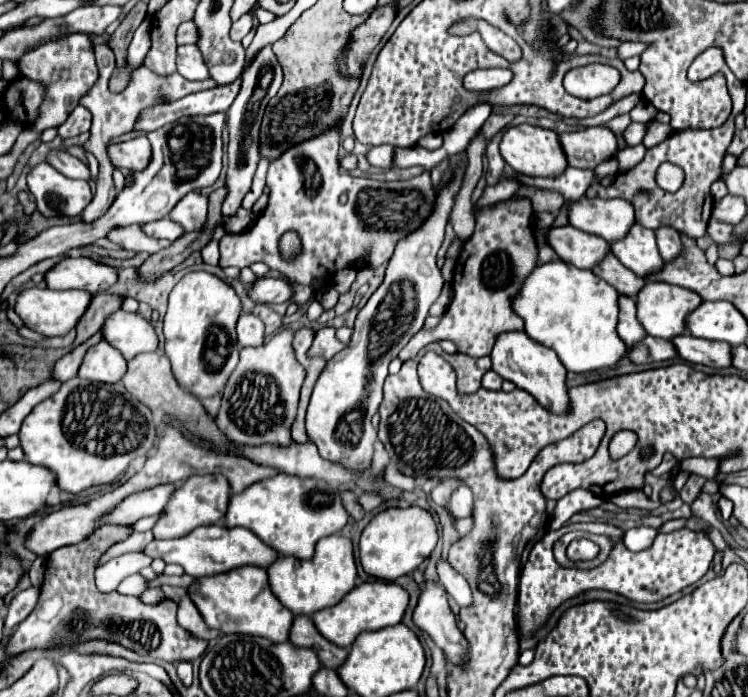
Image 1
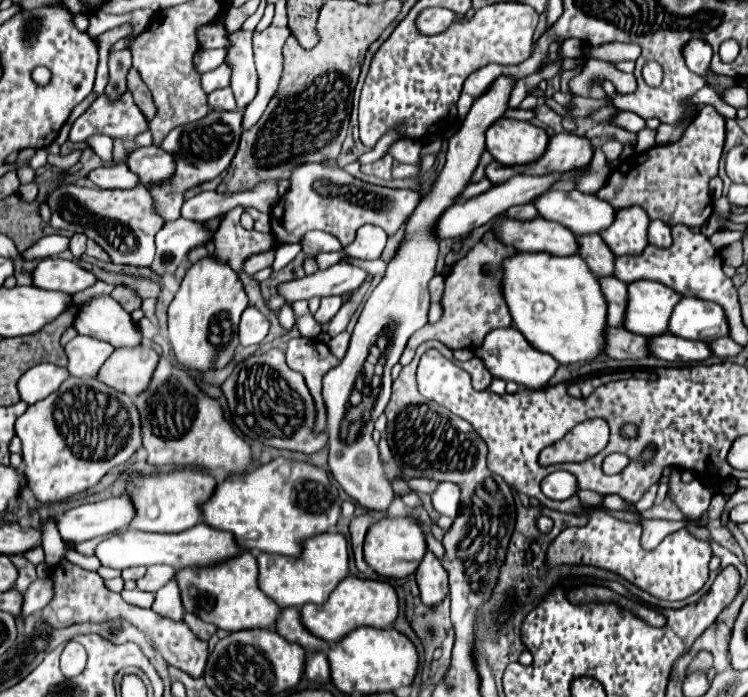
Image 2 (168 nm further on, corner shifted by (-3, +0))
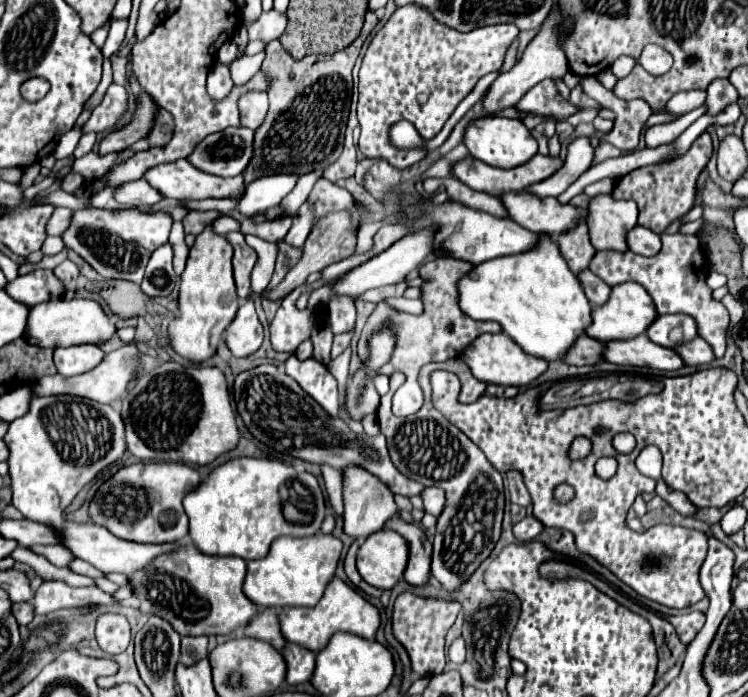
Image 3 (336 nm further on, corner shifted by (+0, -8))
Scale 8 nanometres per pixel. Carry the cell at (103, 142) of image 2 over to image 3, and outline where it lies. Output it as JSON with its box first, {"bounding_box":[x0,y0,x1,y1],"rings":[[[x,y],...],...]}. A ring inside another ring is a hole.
{"bounding_box":[73,134,97,158],"rings":[[[83,134],[81,140],[79,140],[79,144],[77,144],[77,148],[75,148],[75,152],[73,152],[73,156],[81,158],[81,156],[89,154],[95,144],[97,144],[97,136],[95,134]]]}

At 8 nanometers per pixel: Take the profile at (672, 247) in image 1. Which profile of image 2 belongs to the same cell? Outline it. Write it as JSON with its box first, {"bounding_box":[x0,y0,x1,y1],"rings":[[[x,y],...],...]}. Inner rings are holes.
{"bounding_box":[648,220,672,248],"rings":[[[652,220],[650,226],[648,226],[648,242],[652,246],[658,246],[658,248],[668,248],[672,244],[670,226],[666,226],[660,220]]]}

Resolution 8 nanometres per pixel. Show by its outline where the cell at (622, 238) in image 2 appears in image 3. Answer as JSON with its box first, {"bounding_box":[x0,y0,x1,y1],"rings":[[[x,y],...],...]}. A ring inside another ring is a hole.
{"bounding_box":[589,196,637,252],"rings":[[[595,196],[589,204],[589,236],[595,250],[627,252],[627,232],[637,226],[637,204]]]}

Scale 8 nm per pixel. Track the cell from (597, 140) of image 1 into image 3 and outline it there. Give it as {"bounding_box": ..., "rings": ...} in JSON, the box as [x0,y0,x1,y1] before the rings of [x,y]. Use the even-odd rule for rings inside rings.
{"bounding_box":[453,154,565,196],"rings":[[[537,154],[533,156],[533,160],[517,166],[517,168],[511,168],[511,170],[501,170],[501,168],[493,168],[477,158],[467,158],[467,160],[461,160],[453,166],[453,174],[455,178],[459,178],[461,182],[465,182],[469,188],[473,190],[479,190],[479,192],[487,192],[491,196],[503,196],[507,192],[519,192],[523,188],[527,188],[529,184],[535,184],[535,182],[541,182],[545,178],[549,178],[551,174],[555,174],[565,162],[559,158],[559,156],[543,156],[543,154]]]}

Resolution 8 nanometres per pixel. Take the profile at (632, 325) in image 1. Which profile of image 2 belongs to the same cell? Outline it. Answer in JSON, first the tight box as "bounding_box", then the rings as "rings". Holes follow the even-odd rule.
{"bounding_box":[598,276,626,326],"rings":[[[604,276],[604,278],[598,278],[600,282],[600,288],[602,288],[602,294],[606,298],[606,304],[608,304],[608,326],[622,326],[622,320],[624,320],[624,310],[626,310],[626,284],[620,282],[618,278],[614,276]]]}

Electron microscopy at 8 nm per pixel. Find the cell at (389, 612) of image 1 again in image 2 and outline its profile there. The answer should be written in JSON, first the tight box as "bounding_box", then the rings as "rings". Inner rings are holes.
{"bounding_box":[300,576,398,644],"rings":[[[346,576],[332,592],[332,596],[324,604],[304,604],[300,608],[300,620],[304,628],[314,634],[316,638],[336,644],[340,642],[348,632],[360,628],[360,626],[372,626],[372,628],[388,628],[398,616],[398,596],[394,588],[386,582],[378,580],[364,580],[356,576]]]}

